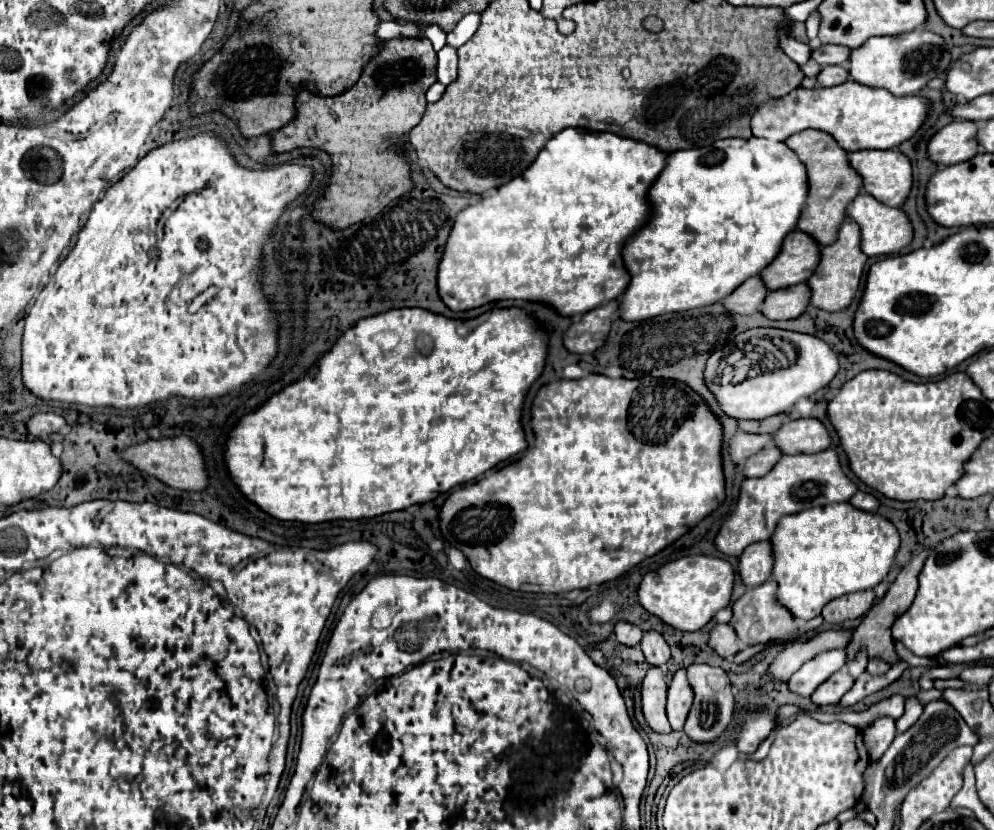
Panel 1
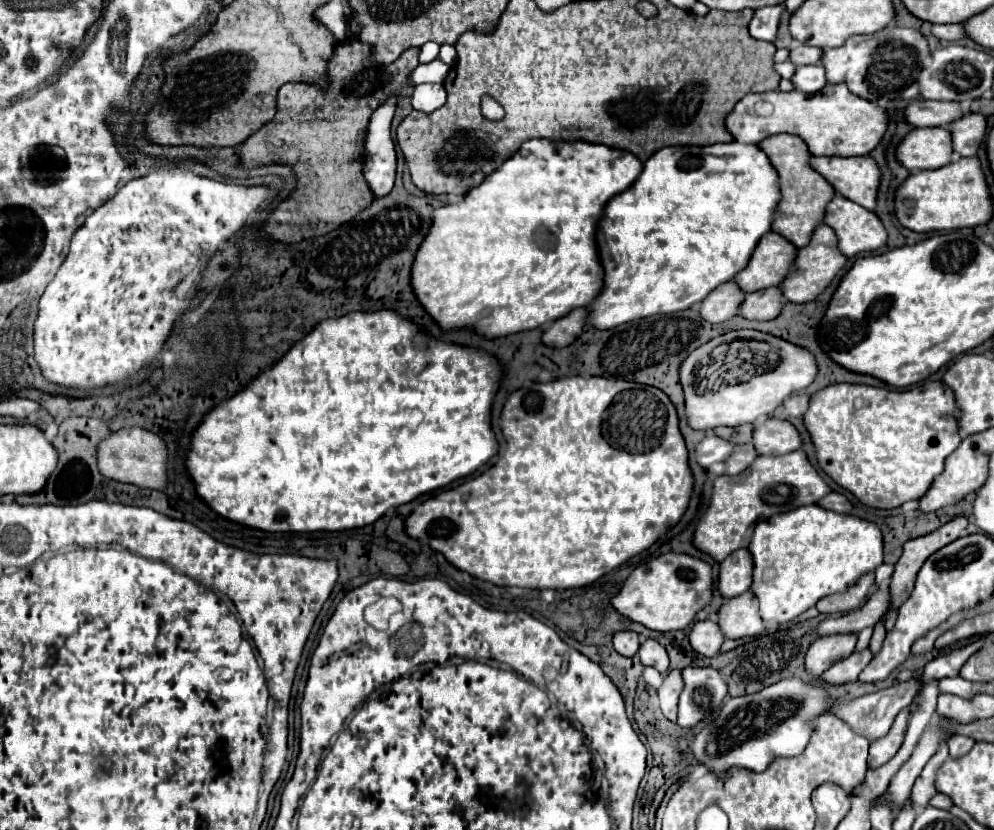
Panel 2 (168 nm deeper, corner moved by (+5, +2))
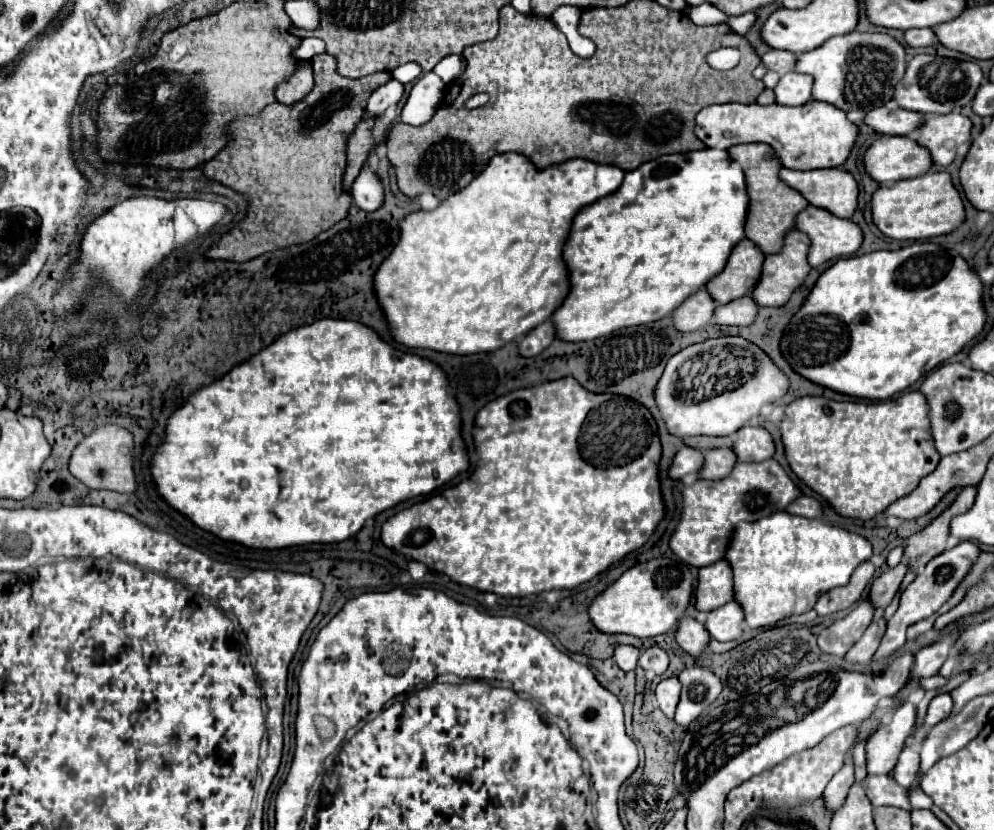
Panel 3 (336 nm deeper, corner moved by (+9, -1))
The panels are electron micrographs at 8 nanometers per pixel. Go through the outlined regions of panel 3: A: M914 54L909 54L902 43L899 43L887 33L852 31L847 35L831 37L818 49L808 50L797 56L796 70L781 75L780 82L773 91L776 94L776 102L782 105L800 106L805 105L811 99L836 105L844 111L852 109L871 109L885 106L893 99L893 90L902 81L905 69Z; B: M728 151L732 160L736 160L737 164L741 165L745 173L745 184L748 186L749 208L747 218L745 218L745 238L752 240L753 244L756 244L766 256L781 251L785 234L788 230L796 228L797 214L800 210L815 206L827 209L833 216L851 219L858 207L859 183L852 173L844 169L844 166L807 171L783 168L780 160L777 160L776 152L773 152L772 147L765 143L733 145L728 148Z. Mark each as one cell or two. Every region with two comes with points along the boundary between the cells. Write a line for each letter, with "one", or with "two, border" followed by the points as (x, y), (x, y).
A: two, border (795, 71), (807, 73), (812, 77), (812, 98)
B: two, border (782, 167), (779, 170), (779, 177), (798, 191), (809, 205)

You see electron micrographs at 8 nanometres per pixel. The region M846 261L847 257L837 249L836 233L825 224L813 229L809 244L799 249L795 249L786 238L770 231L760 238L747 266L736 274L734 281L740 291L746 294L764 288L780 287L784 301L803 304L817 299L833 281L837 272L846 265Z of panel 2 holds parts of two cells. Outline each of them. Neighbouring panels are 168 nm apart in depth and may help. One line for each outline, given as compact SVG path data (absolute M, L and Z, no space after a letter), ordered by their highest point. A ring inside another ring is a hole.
M820 224L813 229L809 237L809 244L797 249L793 263L789 267L782 283L779 284L781 297L784 301L803 304L817 299L832 282L837 272L846 265L845 257L837 249L836 233L825 224Z
M767 232L752 251L752 257L734 281L741 292L746 294L779 287L793 263L797 249L786 238Z

